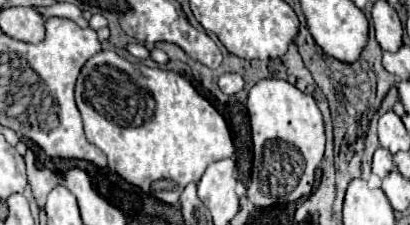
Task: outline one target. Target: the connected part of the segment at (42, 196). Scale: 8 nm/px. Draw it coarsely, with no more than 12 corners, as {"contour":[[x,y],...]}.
{"contour":[[26,152],[28,184],[38,208],[58,178],[48,168],[36,168],[36,154]]}

